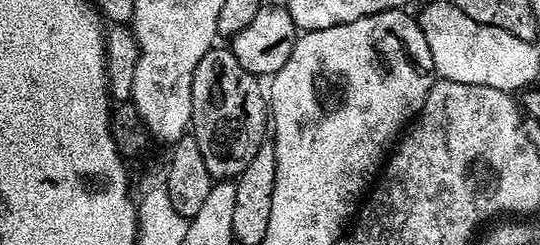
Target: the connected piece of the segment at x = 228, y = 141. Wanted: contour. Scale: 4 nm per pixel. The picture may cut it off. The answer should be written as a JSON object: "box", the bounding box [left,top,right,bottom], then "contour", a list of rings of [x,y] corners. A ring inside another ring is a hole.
{"box":[190,45,270,181],"contour":[[[214,45],[202,57],[202,61],[198,61],[198,69],[194,69],[194,81],[190,89],[190,97],[192,98],[192,126],[190,134],[198,141],[198,149],[202,153],[202,161],[206,163],[206,169],[212,174],[213,180],[216,181],[232,181],[237,175],[242,173],[242,169],[246,169],[246,165],[250,165],[250,160],[254,157],[254,153],[258,153],[258,149],[266,141],[266,136],[270,131],[270,107],[266,102],[266,91],[262,86],[261,80],[255,75],[246,73],[246,69],[242,69],[242,65],[238,65],[238,57],[234,57],[234,53],[227,47]]]}

